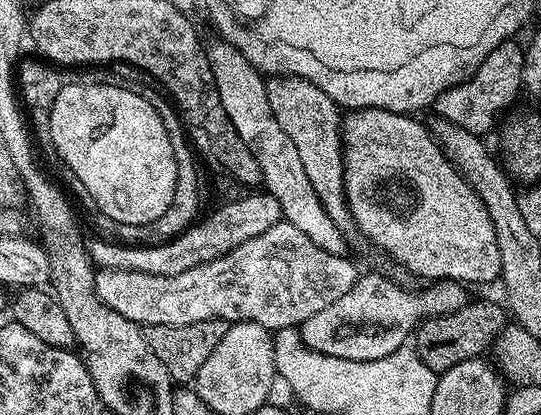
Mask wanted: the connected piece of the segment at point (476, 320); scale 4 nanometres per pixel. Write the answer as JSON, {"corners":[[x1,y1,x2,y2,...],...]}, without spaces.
{"corners":[[477,299,474,303,472,300,457,311,426,318,415,331,415,350,424,365,440,373,451,369,451,365,459,365,459,361,484,356,507,326,506,308,498,303,492,303,489,299]]}

